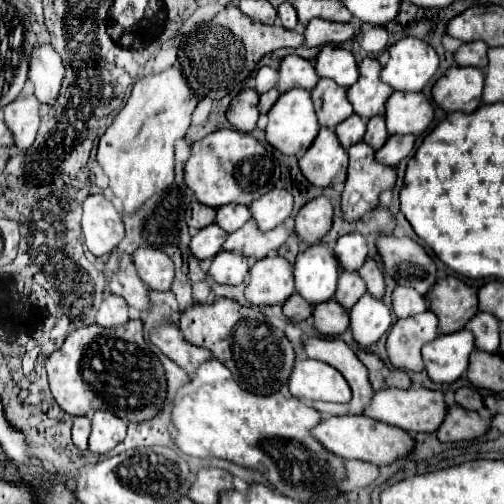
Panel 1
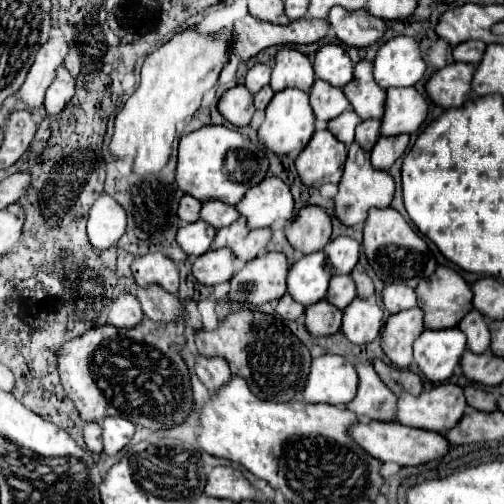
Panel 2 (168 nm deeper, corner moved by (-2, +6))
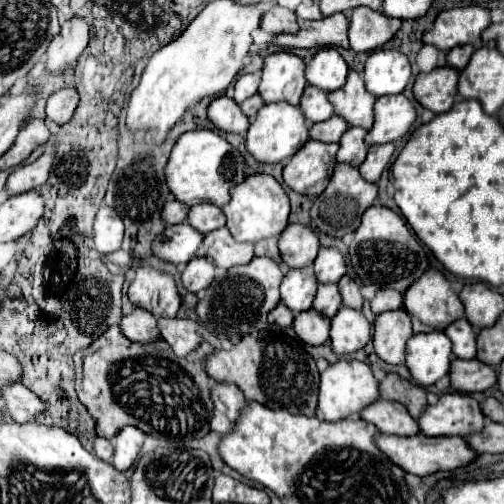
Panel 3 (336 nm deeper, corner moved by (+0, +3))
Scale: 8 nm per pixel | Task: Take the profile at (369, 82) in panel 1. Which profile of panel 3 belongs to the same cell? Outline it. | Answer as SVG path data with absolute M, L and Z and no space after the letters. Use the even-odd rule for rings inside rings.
M350 71L346 85L328 93L328 101L332 101L334 115L344 117L350 127L370 129L374 123L374 101L376 97L364 89L362 75L358 71Z

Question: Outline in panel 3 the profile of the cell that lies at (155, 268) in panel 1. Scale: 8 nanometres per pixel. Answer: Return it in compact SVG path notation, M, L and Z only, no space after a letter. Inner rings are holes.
M140 267L136 271L128 297L136 307L146 309L156 317L172 319L180 309L180 295L174 279L152 267Z

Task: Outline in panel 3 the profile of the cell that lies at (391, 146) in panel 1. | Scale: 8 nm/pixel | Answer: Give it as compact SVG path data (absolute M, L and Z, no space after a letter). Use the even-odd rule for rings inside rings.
M386 143L386 145L372 145L368 149L368 155L364 159L364 163L358 167L360 175L370 181L376 183L384 171L384 167L390 163L394 153L394 143Z

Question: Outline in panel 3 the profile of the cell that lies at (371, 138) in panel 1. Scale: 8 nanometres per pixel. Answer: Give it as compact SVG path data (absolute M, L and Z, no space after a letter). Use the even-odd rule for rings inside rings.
M350 127L348 133L344 133L344 137L340 139L340 149L336 153L336 161L358 167L366 159L366 151L368 151L368 147L364 143L366 133L368 131L362 127Z

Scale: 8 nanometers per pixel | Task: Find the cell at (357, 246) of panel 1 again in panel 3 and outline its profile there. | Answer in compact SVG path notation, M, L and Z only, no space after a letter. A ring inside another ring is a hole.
M320 249L314 261L314 273L320 283L338 283L346 273L346 261L338 249Z

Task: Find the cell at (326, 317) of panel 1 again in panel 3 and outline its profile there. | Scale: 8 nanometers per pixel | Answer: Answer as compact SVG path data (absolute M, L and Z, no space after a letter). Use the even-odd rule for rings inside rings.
M308 309L294 317L294 331L306 345L324 345L330 333L330 319Z

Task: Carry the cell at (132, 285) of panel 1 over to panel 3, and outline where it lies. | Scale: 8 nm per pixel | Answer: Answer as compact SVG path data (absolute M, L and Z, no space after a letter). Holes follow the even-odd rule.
M158 319L158 323L164 341L178 357L186 357L188 353L196 351L204 341L202 331L198 331L190 319Z

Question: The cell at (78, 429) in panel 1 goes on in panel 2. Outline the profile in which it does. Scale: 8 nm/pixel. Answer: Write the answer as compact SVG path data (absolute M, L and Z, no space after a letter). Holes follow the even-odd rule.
M86 422L84 424L84 442L92 452L102 452L102 428L96 422Z

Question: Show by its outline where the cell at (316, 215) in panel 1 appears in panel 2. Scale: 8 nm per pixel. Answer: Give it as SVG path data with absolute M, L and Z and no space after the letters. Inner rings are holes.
M304 206L294 220L286 224L286 238L294 250L310 254L330 242L332 218L322 206Z

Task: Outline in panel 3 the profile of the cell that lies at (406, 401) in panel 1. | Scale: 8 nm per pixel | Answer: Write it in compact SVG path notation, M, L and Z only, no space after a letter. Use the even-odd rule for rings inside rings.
M446 393L436 405L428 405L420 415L420 431L428 437L440 435L460 435L470 437L478 433L486 423L480 403L472 395Z

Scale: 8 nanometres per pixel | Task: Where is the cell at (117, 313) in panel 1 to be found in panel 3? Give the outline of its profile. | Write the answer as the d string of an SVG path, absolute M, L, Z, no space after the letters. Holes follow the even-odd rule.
M134 309L130 315L124 315L120 329L134 343L162 341L160 329L158 329L158 319L144 309Z

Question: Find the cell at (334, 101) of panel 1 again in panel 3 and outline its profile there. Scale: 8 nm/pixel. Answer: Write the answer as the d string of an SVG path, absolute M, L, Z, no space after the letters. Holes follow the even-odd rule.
M308 85L308 87L304 89L302 101L300 101L300 109L302 109L302 113L304 113L304 117L307 119L308 129L310 129L314 123L326 121L326 119L330 119L330 117L334 115L334 109L332 109L332 105L330 105L330 101L328 101L328 95L326 95L322 89L312 87L312 85Z

